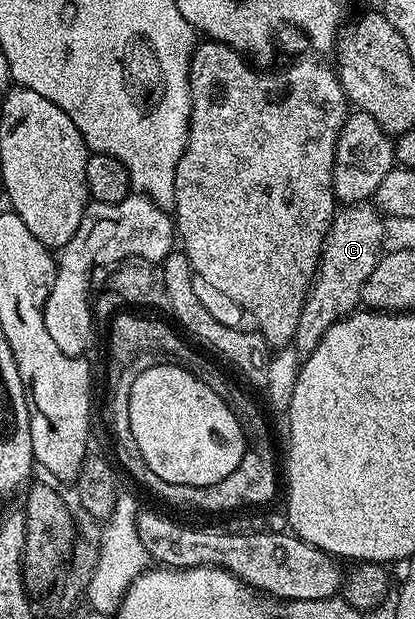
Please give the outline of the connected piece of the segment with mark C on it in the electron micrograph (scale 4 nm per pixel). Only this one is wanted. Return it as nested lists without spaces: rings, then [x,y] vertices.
[[[347,205],[336,214],[323,242],[323,252],[319,258],[319,268],[315,270],[315,279],[311,282],[311,292],[301,309],[301,321],[297,321],[293,345],[300,356],[310,355],[313,349],[317,349],[325,333],[329,333],[332,325],[360,306],[365,281],[369,281],[369,273],[373,273],[379,264],[384,250],[383,222],[384,216],[371,205]]]

